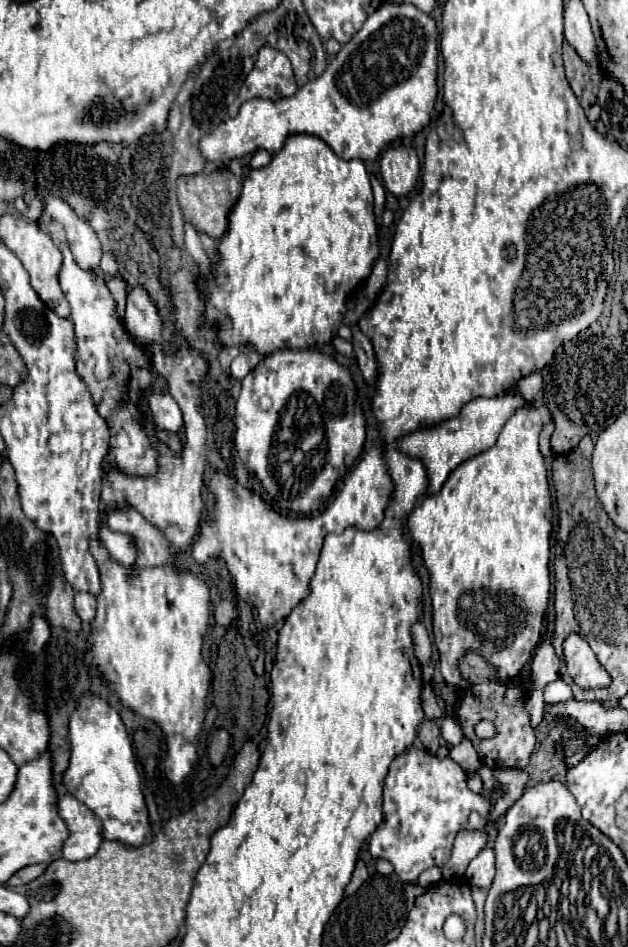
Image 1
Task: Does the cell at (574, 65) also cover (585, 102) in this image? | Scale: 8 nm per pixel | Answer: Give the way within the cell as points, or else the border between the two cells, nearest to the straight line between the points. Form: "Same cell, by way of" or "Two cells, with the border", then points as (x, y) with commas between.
Same cell, by way of (583, 81), (587, 93)

